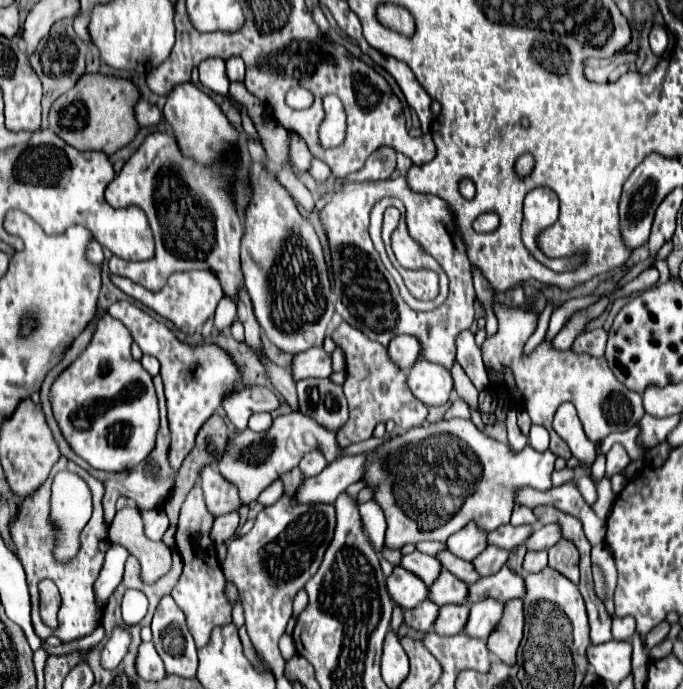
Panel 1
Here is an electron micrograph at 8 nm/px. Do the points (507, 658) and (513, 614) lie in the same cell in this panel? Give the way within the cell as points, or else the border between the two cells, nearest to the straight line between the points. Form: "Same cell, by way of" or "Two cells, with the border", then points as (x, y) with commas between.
Same cell, by way of (504, 636)

